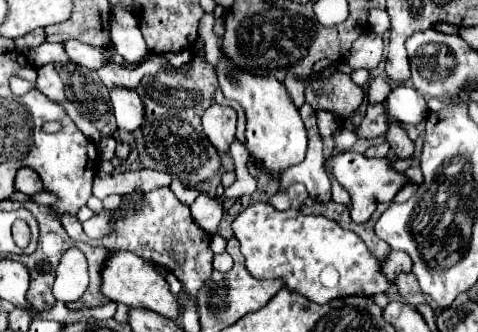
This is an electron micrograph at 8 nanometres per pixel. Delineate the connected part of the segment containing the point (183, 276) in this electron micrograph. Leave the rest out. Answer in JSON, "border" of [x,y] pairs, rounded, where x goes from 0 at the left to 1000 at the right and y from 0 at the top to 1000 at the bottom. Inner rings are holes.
{"border":[[[339,563],[339,569],[322,569],[322,575],[305,581],[293,617],[255,605],[251,623],[264,636],[264,654],[247,660],[238,672],[243,702],[234,702],[209,726],[197,726],[197,732],[209,732],[222,750],[264,750],[264,756],[293,768],[297,780],[305,780],[314,792],[347,804],[356,822],[364,822],[381,846],[381,864],[402,895],[410,895],[418,858],[444,822],[448,762],[439,756],[439,708],[427,702],[402,666],[393,617],[377,611],[364,593],[364,581],[356,575],[356,563]],[[310,623],[314,623],[314,636],[301,636]]]}

